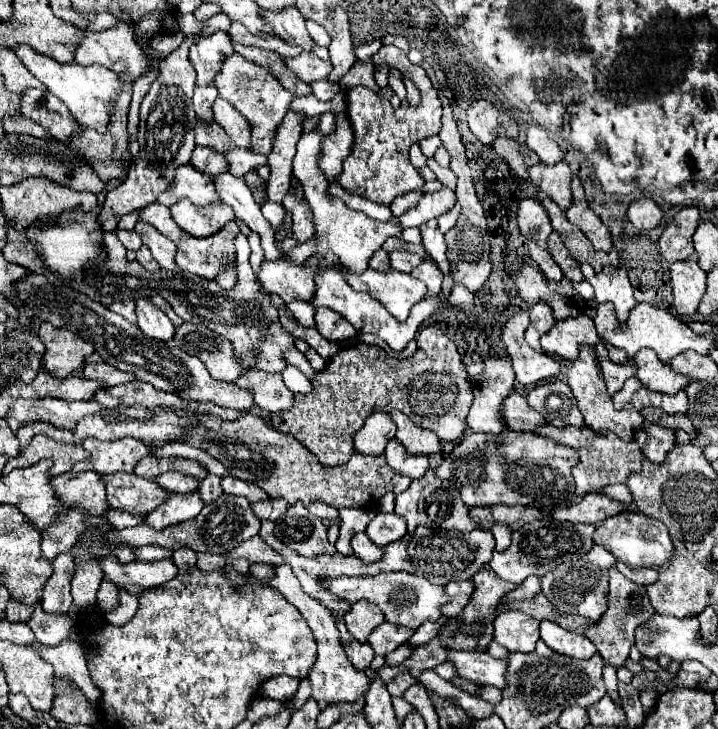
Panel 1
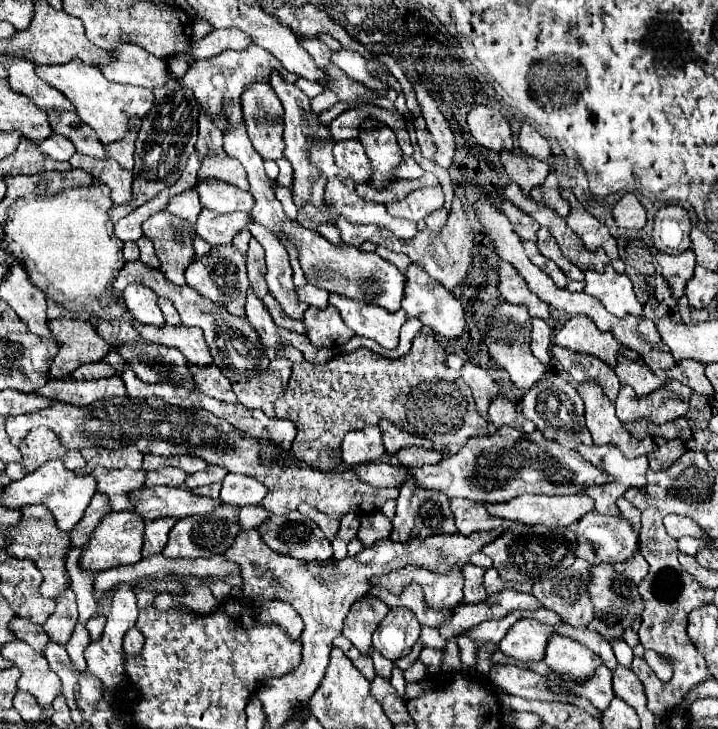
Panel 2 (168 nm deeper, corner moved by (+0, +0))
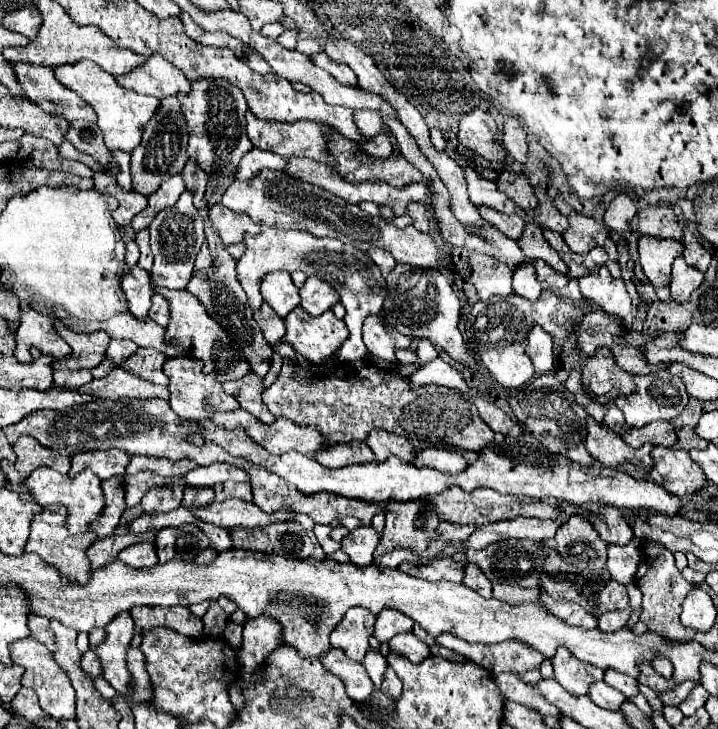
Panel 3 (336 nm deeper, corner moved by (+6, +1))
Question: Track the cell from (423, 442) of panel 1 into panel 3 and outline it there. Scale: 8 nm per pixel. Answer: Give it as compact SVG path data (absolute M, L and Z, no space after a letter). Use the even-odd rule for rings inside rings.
M372 430L370 438L366 438L368 446L374 450L376 460L386 460L388 456L398 456L402 462L412 462L414 446L408 438L390 434L384 430Z

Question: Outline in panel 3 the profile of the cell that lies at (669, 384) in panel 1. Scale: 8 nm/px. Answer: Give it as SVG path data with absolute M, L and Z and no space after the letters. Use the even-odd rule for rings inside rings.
M600 348L598 354L594 354L594 358L586 358L582 360L582 382L586 384L586 388L595 395L595 397L604 397L604 394L612 396L612 400L618 396L627 396L636 390L636 384L632 380L632 374L624 372L616 362L614 356L608 348Z

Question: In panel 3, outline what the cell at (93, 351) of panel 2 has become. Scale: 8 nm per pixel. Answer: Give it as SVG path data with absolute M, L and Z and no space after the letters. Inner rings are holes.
M56 324L58 334L68 342L72 348L72 354L68 354L62 360L52 362L52 370L82 370L82 368L94 368L98 366L106 356L106 346L110 342L110 336L106 332L92 332L92 334L78 334L70 328Z

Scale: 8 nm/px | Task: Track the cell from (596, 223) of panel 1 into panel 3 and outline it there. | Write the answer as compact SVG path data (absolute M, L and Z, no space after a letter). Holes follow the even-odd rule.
M568 210L568 224L570 226L562 236L574 252L588 254L594 246L602 246L608 252L610 260L616 260L616 244L612 242L604 224L598 224L596 220L586 218L576 210Z

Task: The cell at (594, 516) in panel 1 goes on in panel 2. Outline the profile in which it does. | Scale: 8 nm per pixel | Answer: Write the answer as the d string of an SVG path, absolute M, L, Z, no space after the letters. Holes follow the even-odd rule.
M584 493L568 497L520 495L506 503L486 503L486 509L492 517L518 521L524 525L568 527L582 515L594 511L594 501Z

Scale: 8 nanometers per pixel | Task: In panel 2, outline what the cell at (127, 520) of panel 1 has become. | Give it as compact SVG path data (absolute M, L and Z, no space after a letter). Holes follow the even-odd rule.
M52 459L52 461L44 463L42 467L38 467L36 471L32 471L30 475L26 475L24 479L12 481L2 491L2 501L10 509L20 509L20 507L26 507L26 505L44 503L54 513L54 519L56 519L58 527L62 531L70 531L82 519L82 515L84 515L84 511L86 511L94 493L96 493L96 481L90 479L90 475L80 477L80 475L72 473L70 469L66 469L64 463L60 463L58 459Z

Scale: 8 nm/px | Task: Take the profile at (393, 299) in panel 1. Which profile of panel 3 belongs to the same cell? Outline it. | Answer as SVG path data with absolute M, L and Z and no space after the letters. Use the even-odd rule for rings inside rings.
M260 224L260 234L256 236L244 236L246 252L238 260L238 280L248 296L248 304L252 310L258 310L262 304L260 296L260 278L274 270L300 270L308 276L318 276L326 280L340 296L340 302L346 308L346 326L350 330L348 340L338 350L338 358L344 362L356 362L362 360L368 354L360 334L362 334L362 322L368 314L382 312L382 302L386 296L386 280L382 278L378 266L370 260L366 252L356 250L352 244L344 244L334 238L318 238L310 232L302 230L286 230L286 228L272 228L266 224Z

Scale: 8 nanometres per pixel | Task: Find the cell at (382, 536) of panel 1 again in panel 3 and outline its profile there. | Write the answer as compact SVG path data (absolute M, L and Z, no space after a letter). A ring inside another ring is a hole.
M358 526L350 530L346 538L342 538L342 550L350 556L350 562L356 566L370 566L374 560L374 550L380 542L380 534L374 526Z

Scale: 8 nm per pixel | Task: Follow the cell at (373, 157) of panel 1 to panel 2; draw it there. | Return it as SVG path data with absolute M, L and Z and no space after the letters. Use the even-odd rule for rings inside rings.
M380 125L374 131L360 131L360 143L366 149L368 159L372 161L374 177L368 181L370 185L382 189L390 181L390 171L394 171L402 163L402 149L396 143L396 135L388 125Z

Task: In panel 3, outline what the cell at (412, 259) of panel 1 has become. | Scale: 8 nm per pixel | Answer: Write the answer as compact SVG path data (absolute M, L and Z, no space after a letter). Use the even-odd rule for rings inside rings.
M370 248L368 250L368 256L374 260L374 264L382 270L382 276L386 278L394 268L396 268L396 260L392 258L392 254L390 252L386 252L386 250L380 250L380 248Z

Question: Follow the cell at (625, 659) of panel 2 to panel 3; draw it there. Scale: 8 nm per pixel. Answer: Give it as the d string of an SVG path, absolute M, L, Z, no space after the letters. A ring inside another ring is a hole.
M624 610L624 612L610 612L610 614L602 614L602 618L598 618L598 628L602 632L616 632L620 630L626 620L630 618L630 610Z

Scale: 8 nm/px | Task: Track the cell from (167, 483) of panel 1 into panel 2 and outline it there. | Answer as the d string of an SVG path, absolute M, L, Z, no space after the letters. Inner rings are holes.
M210 467L210 469L202 471L202 473L188 475L186 487L188 489L194 489L194 487L200 487L200 485L212 485L216 481L222 481L226 475L228 475L228 471L224 471L222 467Z

